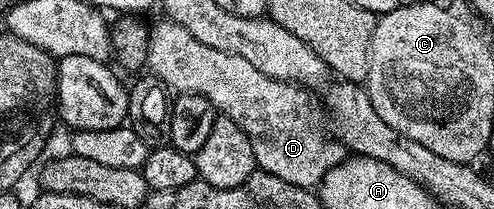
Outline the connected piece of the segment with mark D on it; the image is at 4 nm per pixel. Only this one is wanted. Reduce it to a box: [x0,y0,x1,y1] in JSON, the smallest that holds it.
[147,18,347,189]

